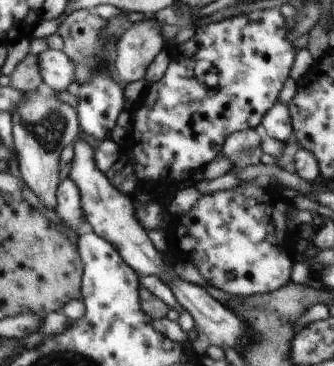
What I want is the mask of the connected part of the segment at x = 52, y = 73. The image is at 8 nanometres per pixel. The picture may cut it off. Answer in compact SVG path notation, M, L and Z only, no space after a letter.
M43 50L37 55L40 76L48 91L55 93L67 90L67 86L75 82L76 66L61 50Z

